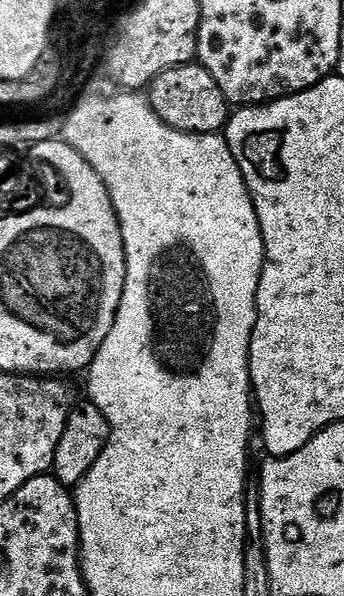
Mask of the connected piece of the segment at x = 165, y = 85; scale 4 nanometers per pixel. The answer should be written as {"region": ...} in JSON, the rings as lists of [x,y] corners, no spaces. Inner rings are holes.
{"region":[[[199,63],[179,65],[170,71],[162,71],[152,80],[146,90],[148,102],[152,109],[170,127],[183,133],[219,134],[228,124],[230,106],[222,95],[214,75]]]}

